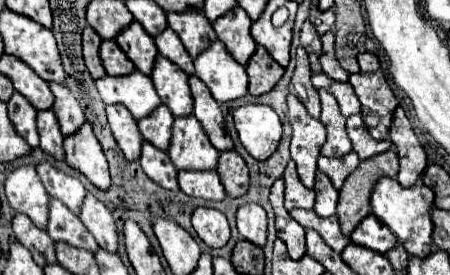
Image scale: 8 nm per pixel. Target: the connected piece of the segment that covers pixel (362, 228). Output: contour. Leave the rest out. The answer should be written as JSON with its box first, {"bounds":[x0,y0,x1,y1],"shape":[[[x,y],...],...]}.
{"bounds":[351,214,397,254],"shape":[[[369,214],[353,230],[351,242],[359,244],[359,246],[365,246],[365,248],[371,248],[379,254],[385,254],[397,244],[397,238],[393,236],[393,232],[389,232],[389,228],[383,222],[379,222],[373,214]]]}

